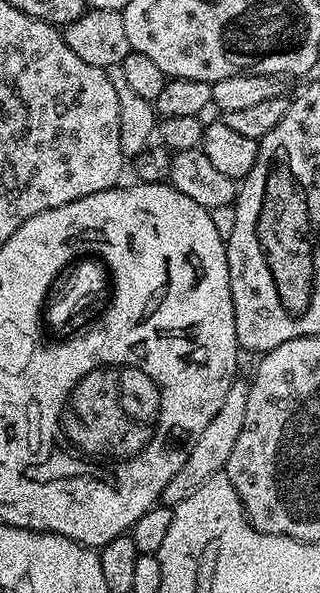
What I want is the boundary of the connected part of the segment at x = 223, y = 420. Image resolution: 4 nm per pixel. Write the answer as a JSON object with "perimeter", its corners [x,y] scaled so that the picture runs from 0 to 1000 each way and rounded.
{"perimeter":[[[738,639],[719,653],[719,661],[706,666],[706,675],[694,676],[694,685],[681,696],[669,700],[644,723],[631,727],[619,744],[591,752],[581,779],[569,791],[531,808],[525,818],[500,833],[500,848],[509,853],[544,857],[581,838],[603,835],[631,813],[653,808],[656,803],[684,799],[703,782],[713,781],[719,764],[728,762],[731,749],[744,744],[744,734],[756,727],[756,717],[766,715],[769,669],[775,668],[775,651],[766,641]]]}

